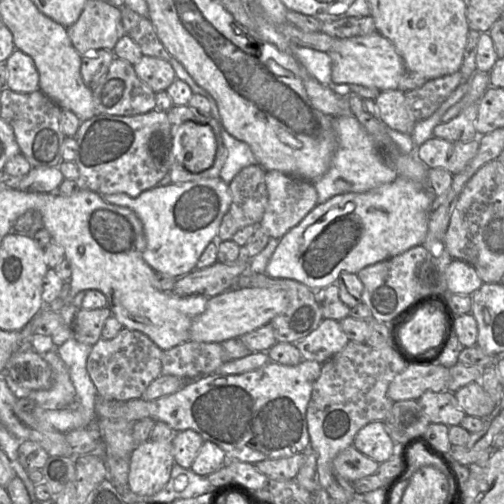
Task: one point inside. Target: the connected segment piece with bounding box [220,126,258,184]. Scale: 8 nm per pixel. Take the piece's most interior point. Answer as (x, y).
(239, 155)

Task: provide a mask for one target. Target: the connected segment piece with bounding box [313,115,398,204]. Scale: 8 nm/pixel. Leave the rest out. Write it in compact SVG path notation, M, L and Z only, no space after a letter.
M353 115L332 118L334 118L333 127L337 137L337 148L327 172L313 182L319 204L335 195L367 192L380 185L391 183L398 177L394 169L379 159L371 138Z

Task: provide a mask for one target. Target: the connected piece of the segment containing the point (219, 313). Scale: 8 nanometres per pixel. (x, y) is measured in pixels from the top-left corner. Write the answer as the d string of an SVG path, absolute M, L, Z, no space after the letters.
M232 288L208 299L206 310L197 316L190 328L190 340L204 343L222 343L252 332L283 313L288 306L284 291L268 288Z

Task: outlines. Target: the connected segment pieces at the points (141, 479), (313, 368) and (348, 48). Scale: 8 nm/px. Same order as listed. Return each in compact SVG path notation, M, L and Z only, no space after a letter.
M171 440L137 444L130 455L128 487L140 496L152 496L168 483L175 464Z
M309 360L295 366L269 361L242 374L202 376L186 382L179 391L155 400L122 402L123 418L135 422L151 418L168 424L175 432L194 430L205 441L219 446L228 461L256 464L290 457L310 446L306 411L321 368L322 364Z
M378 32L351 38L336 38L331 49L327 52L331 58L331 78L336 84L360 85L385 90L398 90L398 83L406 72L402 58L393 44Z

